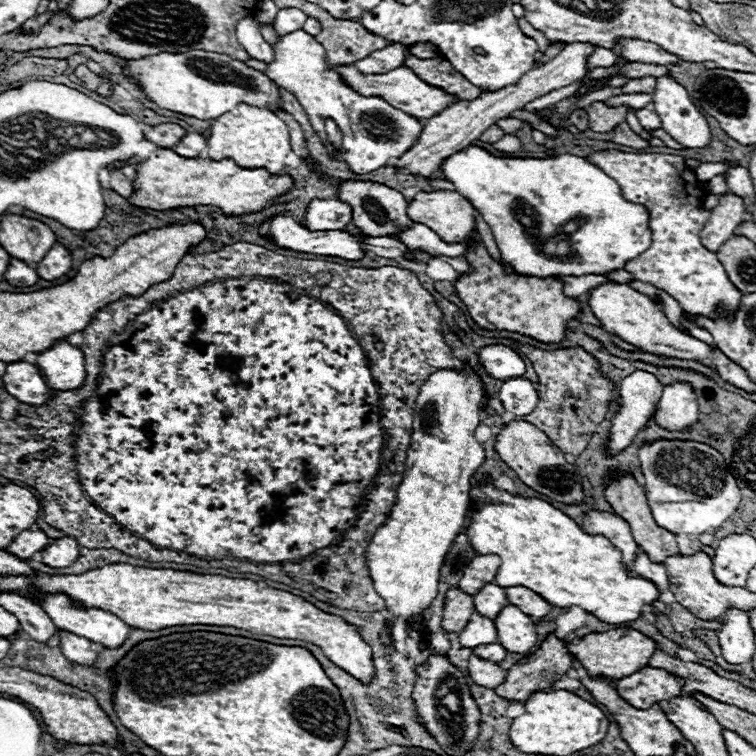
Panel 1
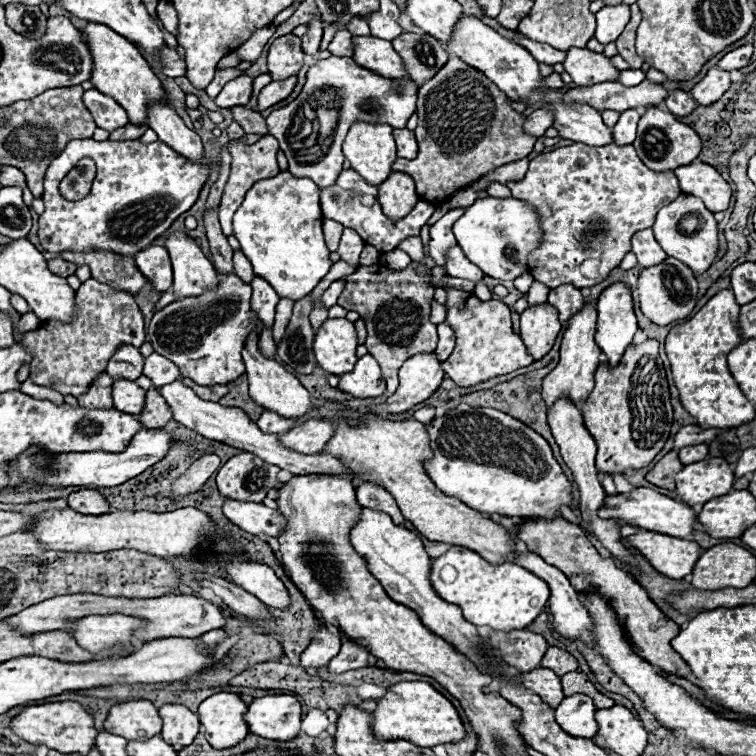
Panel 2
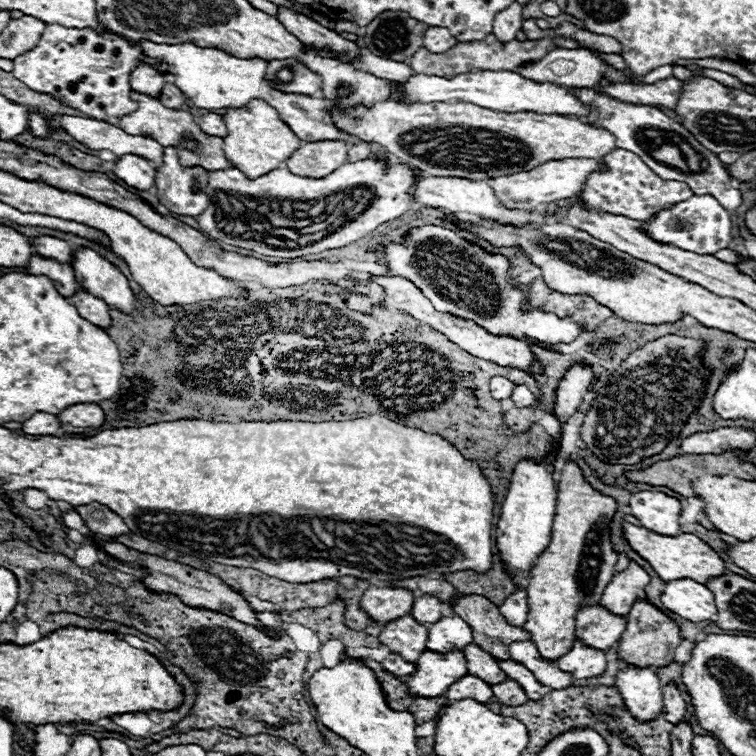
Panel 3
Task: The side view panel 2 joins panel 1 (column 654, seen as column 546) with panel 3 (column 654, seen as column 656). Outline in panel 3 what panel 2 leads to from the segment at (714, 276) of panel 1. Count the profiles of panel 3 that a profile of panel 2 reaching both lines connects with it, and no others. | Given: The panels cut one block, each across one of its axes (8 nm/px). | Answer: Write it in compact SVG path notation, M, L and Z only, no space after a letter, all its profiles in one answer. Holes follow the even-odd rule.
M616 148L610 154L604 156L608 162L608 174L592 174L588 178L588 190L580 198L588 202L588 206L600 206L600 210L608 210L610 214L624 214L632 220L644 220L648 214L654 214L660 206L672 206L672 202L682 202L684 198L692 196L692 190L684 182L674 180L662 180L656 176L638 154L632 154L628 150Z

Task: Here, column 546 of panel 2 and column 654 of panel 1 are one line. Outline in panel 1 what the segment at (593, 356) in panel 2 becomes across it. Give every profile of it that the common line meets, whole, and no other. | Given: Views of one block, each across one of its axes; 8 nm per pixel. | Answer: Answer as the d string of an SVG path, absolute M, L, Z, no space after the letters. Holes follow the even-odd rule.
M636 370L632 372L630 376L626 376L620 384L620 400L618 400L618 412L614 414L612 418L612 426L610 426L610 440L608 440L608 446L606 446L606 454L608 456L616 456L618 452L622 452L624 448L628 448L636 434L646 428L646 422L656 406L656 402L660 400L660 394L662 394L662 384L660 380L650 374L650 372L644 372L644 370Z

